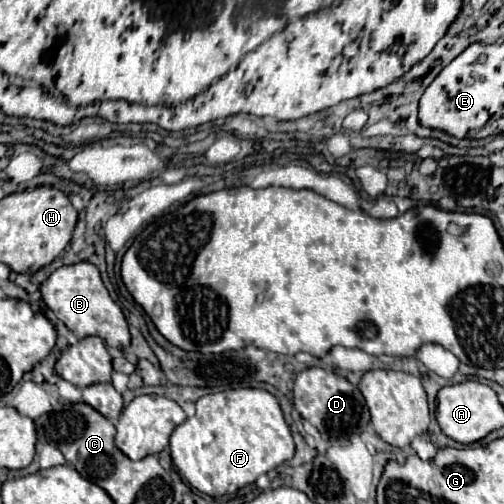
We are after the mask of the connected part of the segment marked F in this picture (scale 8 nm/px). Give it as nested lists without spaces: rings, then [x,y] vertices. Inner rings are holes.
[[[265,389],[211,393],[201,397],[195,409],[191,419],[173,429],[169,447],[175,469],[201,493],[211,497],[235,493],[295,455],[291,429],[283,419],[279,401]]]

